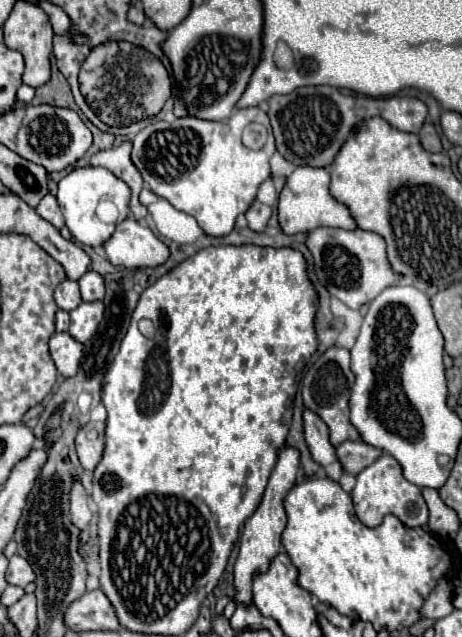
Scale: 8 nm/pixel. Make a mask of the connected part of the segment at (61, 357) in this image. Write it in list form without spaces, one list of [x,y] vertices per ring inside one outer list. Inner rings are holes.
[[[57,332],[49,340],[49,352],[57,366],[57,372],[63,378],[71,378],[77,374],[81,360],[81,344],[75,342],[67,332]]]

